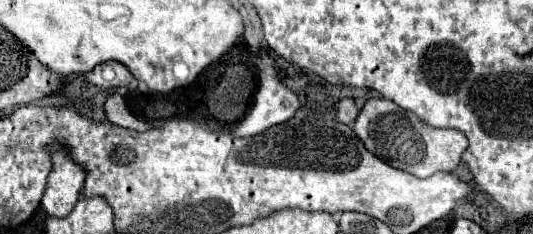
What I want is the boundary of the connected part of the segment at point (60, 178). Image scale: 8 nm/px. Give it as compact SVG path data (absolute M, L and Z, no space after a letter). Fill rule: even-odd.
M52 142L50 146L52 172L42 196L42 208L52 216L68 216L80 200L86 182L86 168L70 156L66 142Z

